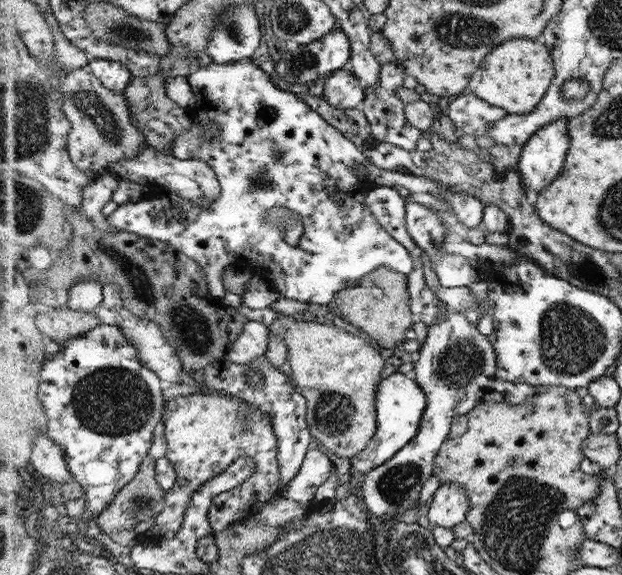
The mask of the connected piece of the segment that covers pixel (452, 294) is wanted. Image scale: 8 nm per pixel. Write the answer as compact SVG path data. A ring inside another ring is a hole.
M422 253L419 260L423 262L423 272L425 273L426 283L437 298L444 301L449 308L454 308L459 311L472 306L473 296L471 296L469 287L445 288L441 286L431 261L429 261L429 257L427 257L425 253Z

